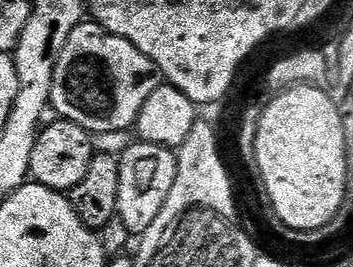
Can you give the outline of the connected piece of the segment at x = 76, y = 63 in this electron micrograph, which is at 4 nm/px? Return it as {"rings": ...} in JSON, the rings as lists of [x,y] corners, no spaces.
{"rings":[[[83,20],[68,35],[56,63],[50,104],[59,118],[84,127],[91,134],[130,129],[144,107],[144,99],[160,83],[157,67],[128,39],[112,35],[93,20]]]}

